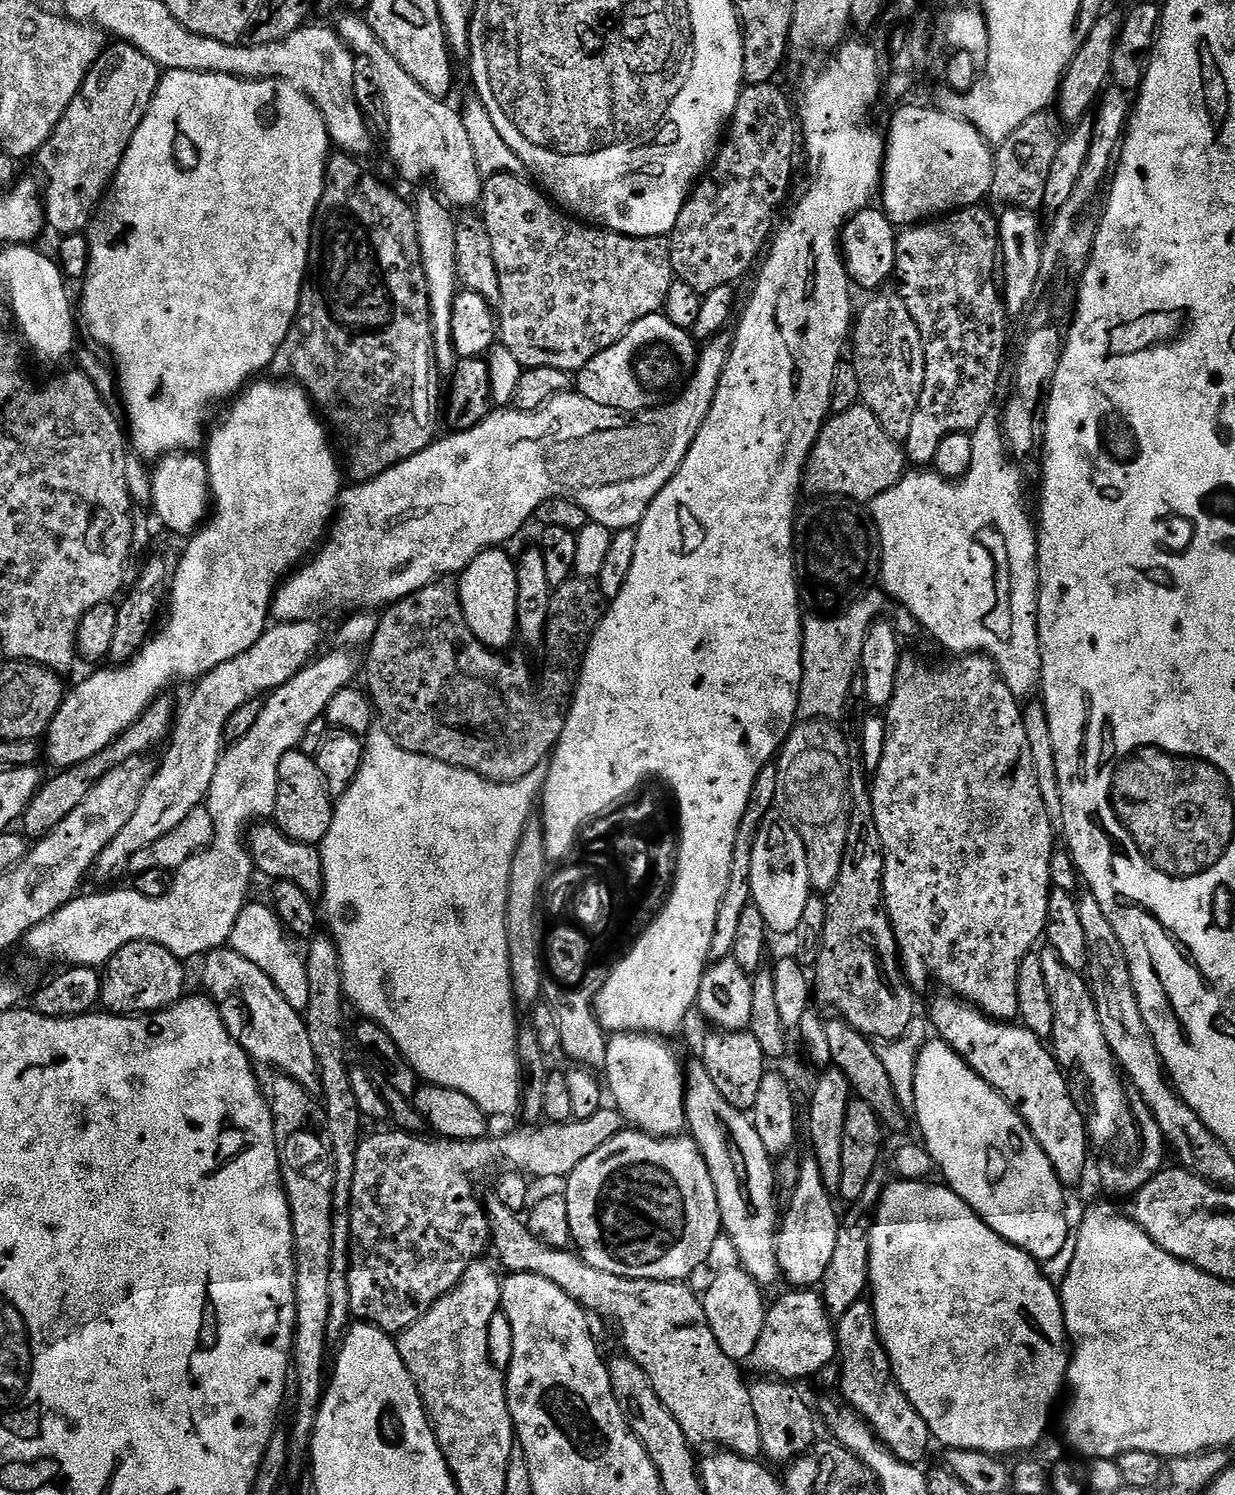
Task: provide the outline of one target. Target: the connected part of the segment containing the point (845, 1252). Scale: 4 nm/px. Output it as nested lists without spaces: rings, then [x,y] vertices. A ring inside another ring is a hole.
[[[877,1170],[866,1182],[866,1190],[862,1190],[862,1195],[847,1205],[848,1213],[840,1216],[834,1254],[830,1258],[830,1266],[826,1266],[824,1281],[818,1286],[820,1296],[824,1300],[824,1309],[833,1318],[846,1314],[846,1310],[850,1310],[850,1306],[854,1306],[854,1302],[863,1299],[869,1291],[870,1234],[876,1215],[876,1205],[879,1204],[880,1195],[885,1187],[886,1179],[884,1180],[883,1171]]]

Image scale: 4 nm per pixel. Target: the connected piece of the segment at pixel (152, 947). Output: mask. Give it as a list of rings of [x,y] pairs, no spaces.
[[[130,942],[114,954],[102,969],[99,1003],[113,1016],[143,1016],[162,1012],[185,995],[185,961],[179,960],[166,946],[154,942]]]

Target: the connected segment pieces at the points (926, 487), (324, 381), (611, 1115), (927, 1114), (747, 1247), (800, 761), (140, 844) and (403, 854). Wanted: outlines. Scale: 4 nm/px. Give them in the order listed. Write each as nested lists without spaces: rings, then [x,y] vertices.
[[[989,414],[982,418],[982,422],[978,422],[978,426],[970,434],[972,442],[972,461],[968,463],[968,471],[963,473],[956,481],[947,480],[947,475],[941,474],[939,471],[931,470],[932,472],[912,472],[912,470],[905,471],[904,477],[899,480],[890,490],[886,490],[876,500],[871,501],[870,504],[870,515],[872,523],[876,526],[876,534],[880,538],[880,575],[878,577],[879,583],[882,585],[883,591],[887,593],[889,597],[892,596],[900,603],[899,607],[905,611],[911,613],[916,619],[917,625],[921,629],[924,628],[941,644],[942,647],[946,648],[950,654],[983,654],[989,656],[991,660],[996,663],[996,669],[1000,672],[1000,677],[1006,682],[1006,686],[1010,686],[1010,690],[1018,698],[1028,698],[1033,695],[1032,687],[1035,689],[1040,682],[1040,671],[1042,670],[1042,654],[1040,653],[1040,635],[1038,634],[1038,622],[1036,621],[1036,613],[1033,611],[1040,597],[1040,566],[1036,562],[1036,542],[1038,539],[1037,529],[1034,527],[1034,520],[1028,517],[1028,508],[1024,505],[1024,476],[1020,473],[1021,465],[1017,463],[1015,459],[1010,455],[1005,443],[1004,433],[1002,431],[1002,424],[999,419],[994,418],[995,415]]]
[[[347,154],[339,157],[340,165],[329,167],[328,171],[324,173],[324,193],[320,199],[320,207],[318,209],[318,230],[312,233],[312,250],[308,253],[308,274],[306,277],[306,287],[303,292],[300,293],[300,311],[296,317],[295,325],[291,334],[286,341],[286,356],[288,352],[288,368],[292,371],[291,379],[295,383],[299,384],[309,397],[321,409],[328,408],[332,404],[332,408],[336,411],[336,416],[340,419],[340,436],[344,439],[344,444],[348,447],[348,460],[352,463],[352,472],[357,477],[357,481],[363,482],[366,480],[372,480],[376,476],[380,476],[387,470],[387,468],[393,468],[395,464],[401,464],[403,460],[409,460],[414,454],[418,454],[423,448],[427,448],[434,439],[434,433],[432,433],[432,392],[428,387],[432,384],[432,376],[434,377],[434,338],[432,337],[432,319],[430,318],[430,300],[428,298],[428,287],[426,286],[426,274],[424,273],[424,267],[420,261],[420,243],[418,242],[418,230],[416,229],[416,213],[413,205],[408,204],[404,200],[400,200],[400,196],[396,192],[391,192],[390,189],[384,188],[384,184],[380,180],[364,180],[364,172],[360,169],[361,161],[353,158]]]
[[[605,1106],[600,1108],[598,1113],[594,1114],[593,1117],[588,1119],[582,1119],[577,1121],[569,1121],[566,1123],[543,1123],[542,1127],[532,1130],[530,1126],[524,1126],[528,1128],[520,1128],[518,1130],[514,1130],[512,1132],[508,1132],[502,1135],[500,1138],[494,1138],[494,1136],[487,1136],[480,1140],[475,1140],[474,1142],[458,1142],[457,1140],[445,1140],[443,1138],[431,1138],[432,1140],[423,1140],[422,1137],[416,1136],[420,1134],[413,1134],[411,1131],[408,1130],[396,1130],[400,1132],[376,1132],[373,1136],[365,1135],[363,1139],[359,1141],[357,1150],[356,1150],[356,1161],[354,1162],[354,1178],[352,1179],[352,1217],[350,1218],[350,1226],[352,1227],[352,1261],[350,1262],[350,1274],[348,1275],[348,1281],[350,1282],[350,1310],[352,1311],[353,1317],[357,1321],[363,1322],[365,1324],[373,1324],[374,1326],[378,1326],[381,1328],[383,1332],[387,1332],[389,1334],[399,1334],[401,1332],[405,1332],[410,1326],[414,1326],[414,1322],[418,1322],[418,1318],[422,1318],[428,1313],[428,1309],[431,1308],[434,1302],[438,1302],[440,1299],[443,1298],[446,1293],[450,1290],[454,1290],[458,1286],[458,1282],[461,1278],[464,1277],[466,1274],[466,1270],[472,1264],[477,1263],[481,1259],[480,1256],[485,1251],[486,1253],[489,1251],[490,1248],[490,1241],[491,1241],[491,1232],[489,1230],[489,1222],[488,1222],[488,1213],[486,1211],[485,1205],[483,1204],[482,1200],[479,1200],[478,1194],[476,1192],[476,1188],[471,1183],[475,1180],[476,1176],[480,1176],[486,1173],[488,1170],[492,1170],[494,1168],[504,1169],[507,1171],[519,1172],[525,1176],[532,1177],[536,1176],[538,1178],[566,1178],[569,1173],[573,1172],[574,1169],[577,1168],[578,1163],[584,1161],[590,1154],[594,1153],[597,1150],[598,1146],[604,1145],[606,1142],[610,1140],[613,1136],[616,1136],[617,1133],[623,1131],[626,1126],[626,1121],[623,1115],[619,1112],[619,1109],[614,1106]]]
[[[929,1039],[918,1054],[914,1098],[919,1139],[932,1155],[933,1165],[944,1175],[943,1183],[969,1204],[994,1234],[1018,1246],[1037,1262],[1052,1260],[1064,1247],[1064,1251],[1069,1247],[1070,1228],[1068,1232],[1068,1220],[1064,1217],[1066,1188],[1056,1176],[1054,1166],[1050,1166],[1050,1158],[1046,1158],[1024,1119],[946,1041]]]
[[[703,1062],[687,1065],[684,1118],[689,1135],[702,1150],[714,1181],[721,1229],[736,1247],[743,1271],[767,1288],[781,1277],[776,1242],[780,1210],[776,1208],[774,1194],[778,1172],[773,1157],[763,1145],[751,1117],[743,1109],[730,1106],[730,1102],[718,1094],[718,1086],[714,1086],[714,1078],[710,1078]]]
[[[828,718],[804,720],[793,727],[778,753],[776,773],[776,802],[779,811],[796,828],[806,846],[806,862],[810,866],[810,882],[817,893],[831,892],[834,882],[838,882],[838,870],[842,870],[842,854],[846,850],[846,834],[848,833],[848,745],[845,733],[835,728]]]
[[[311,620],[273,623],[264,629],[262,638],[258,638],[250,650],[228,659],[195,683],[194,692],[181,714],[179,711],[175,717],[168,752],[159,761],[155,774],[143,790],[133,817],[96,860],[92,871],[94,876],[108,882],[125,875],[134,854],[153,845],[184,821],[190,811],[203,805],[223,755],[226,722],[239,706],[275,692],[312,663],[321,651],[320,626]]]
[[[376,726],[366,736],[364,761],[358,770],[358,778],[354,778],[350,790],[346,790],[346,794],[335,801],[330,832],[318,846],[324,867],[322,912],[323,915],[324,912],[328,915],[327,931],[336,941],[336,949],[340,952],[347,1003],[351,1007],[353,1004],[361,1012],[361,1017],[373,1020],[388,1031],[390,1038],[394,1038],[398,1050],[402,1050],[421,1081],[429,1085],[446,1086],[450,1090],[462,1090],[462,1094],[474,1098],[474,1102],[478,1102],[478,1106],[482,1106],[482,1110],[492,1118],[512,1116],[515,1112],[517,1115],[521,1111],[522,1081],[516,1053],[518,1007],[512,995],[510,954],[507,946],[507,886],[510,885],[510,868],[515,848],[533,815],[532,806],[535,802],[537,805],[547,777],[548,764],[543,763],[534,766],[530,774],[514,782],[499,784],[465,768],[455,768],[429,756],[419,756],[402,750],[394,742],[394,738],[386,734],[384,728]]]

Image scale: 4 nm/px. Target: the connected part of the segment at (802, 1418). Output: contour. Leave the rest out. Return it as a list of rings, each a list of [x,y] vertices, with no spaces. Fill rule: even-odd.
[[[774,1378],[760,1380],[762,1381],[753,1383],[750,1388],[754,1418],[758,1418],[758,1434],[762,1434],[760,1450],[765,1461],[773,1460],[768,1462],[787,1466],[803,1452],[809,1452],[812,1445],[817,1443],[816,1416],[812,1413],[811,1406],[804,1401],[803,1394],[796,1389],[795,1383]]]

